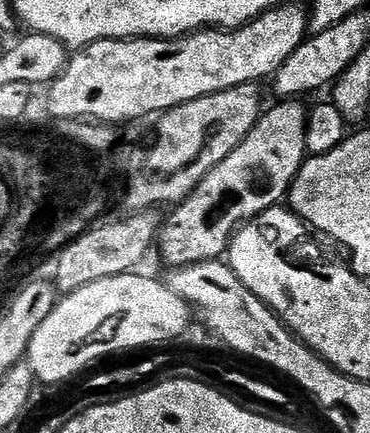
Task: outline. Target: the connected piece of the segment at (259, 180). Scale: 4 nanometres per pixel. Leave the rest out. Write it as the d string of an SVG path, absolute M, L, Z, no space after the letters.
M285 99L274 109L266 108L261 114L261 118L255 123L255 127L223 159L223 163L216 165L206 177L195 187L195 191L186 201L181 202L172 210L169 222L163 225L159 233L159 247L161 245L161 257L169 264L169 267L188 267L197 265L201 261L212 261L220 258L229 248L230 241L233 240L235 230L258 217L260 213L265 213L268 209L274 208L285 197L285 192L289 188L294 188L298 173L301 172L302 165L307 160L307 150L305 148L305 123L306 114L301 113L300 104L292 100Z

